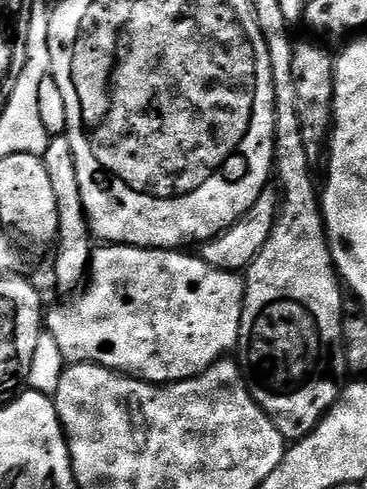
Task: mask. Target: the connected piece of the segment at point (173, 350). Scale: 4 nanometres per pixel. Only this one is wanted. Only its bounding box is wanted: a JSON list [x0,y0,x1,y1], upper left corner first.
[46,243,244,383]

